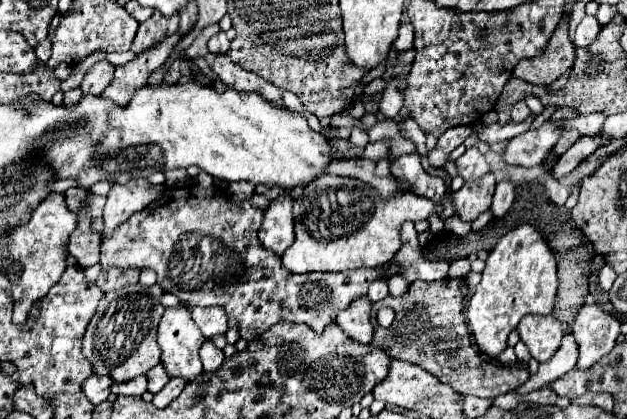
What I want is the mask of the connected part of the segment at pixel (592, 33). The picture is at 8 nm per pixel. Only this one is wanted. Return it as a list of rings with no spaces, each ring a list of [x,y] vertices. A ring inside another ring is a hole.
[[[584,17],[584,19],[580,21],[580,25],[576,27],[574,45],[576,45],[576,47],[588,47],[588,45],[596,39],[596,35],[600,33],[600,29],[602,29],[602,25],[598,23],[596,17]]]

